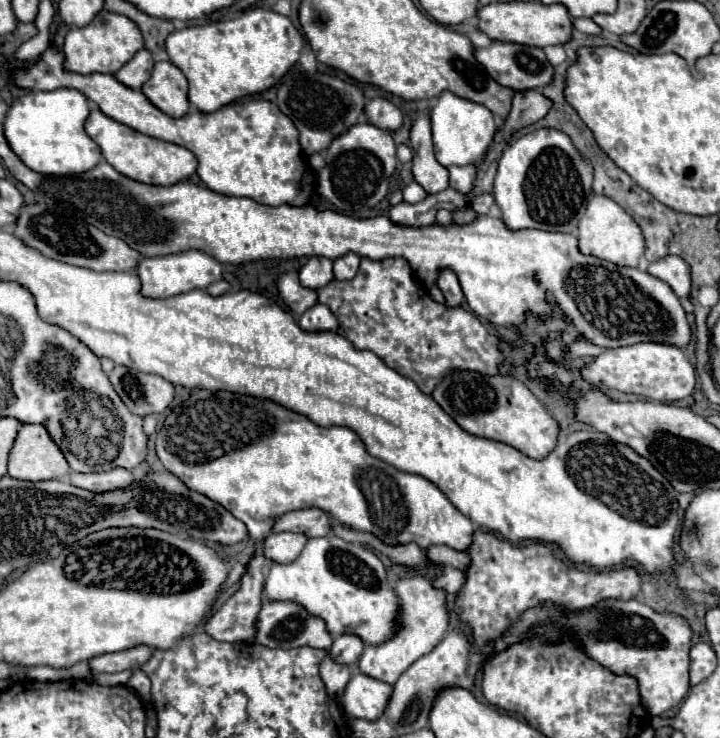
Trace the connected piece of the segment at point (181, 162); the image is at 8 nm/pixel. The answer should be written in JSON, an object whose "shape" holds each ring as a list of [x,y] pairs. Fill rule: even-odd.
{"shape":[[[100,109],[90,111],[90,117],[86,119],[84,129],[90,135],[90,139],[94,143],[98,143],[98,147],[102,149],[104,159],[114,169],[118,169],[118,173],[122,173],[124,177],[130,177],[134,181],[140,181],[140,183],[146,183],[146,185],[170,187],[178,181],[186,181],[190,175],[196,173],[198,161],[196,161],[192,151],[188,151],[186,147],[168,143],[168,141],[148,137],[144,133],[138,133],[132,127],[106,117]]]}

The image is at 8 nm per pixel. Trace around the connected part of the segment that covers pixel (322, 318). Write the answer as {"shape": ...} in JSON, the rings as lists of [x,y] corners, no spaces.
{"shape":[[[316,303],[314,307],[310,307],[300,319],[298,319],[298,325],[302,331],[308,331],[308,333],[318,333],[318,331],[332,331],[336,333],[338,331],[338,319],[332,315],[332,311],[326,307],[326,305],[320,305]]]}

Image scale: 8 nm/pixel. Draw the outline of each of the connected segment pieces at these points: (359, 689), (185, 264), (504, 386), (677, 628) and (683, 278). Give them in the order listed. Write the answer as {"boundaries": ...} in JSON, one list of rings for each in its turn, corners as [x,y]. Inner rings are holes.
{"boundaries":[[[[356,673],[346,685],[346,691],[340,699],[340,709],[346,717],[360,717],[374,721],[384,713],[392,689],[394,687],[386,685],[384,681],[366,677],[364,673]]],[[[190,249],[186,253],[174,253],[166,257],[148,257],[138,265],[138,277],[142,281],[142,295],[152,299],[166,299],[192,289],[206,289],[210,283],[222,279],[222,265],[214,257]]],[[[452,371],[434,389],[432,399],[470,435],[506,443],[532,459],[544,459],[558,441],[560,427],[530,389],[512,375],[480,375],[474,371]]],[[[606,599],[578,613],[568,611],[558,603],[542,601],[538,607],[522,613],[502,637],[492,641],[492,647],[498,653],[514,643],[528,641],[534,635],[544,643],[558,643],[568,633],[590,659],[610,669],[614,675],[634,677],[638,681],[642,703],[650,715],[664,715],[686,697],[690,689],[688,651],[692,645],[692,627],[682,615],[656,611],[638,599]]],[[[668,255],[660,261],[654,261],[649,264],[648,273],[670,285],[682,303],[690,301],[690,289],[692,289],[690,265],[682,257]]]]}

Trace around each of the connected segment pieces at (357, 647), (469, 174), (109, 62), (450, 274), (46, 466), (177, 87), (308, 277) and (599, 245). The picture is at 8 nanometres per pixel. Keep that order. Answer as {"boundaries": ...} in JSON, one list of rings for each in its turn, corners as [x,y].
{"boundaries":[[[[344,633],[344,635],[340,635],[340,637],[334,639],[334,643],[330,647],[330,655],[338,663],[352,665],[352,663],[356,663],[360,659],[362,649],[364,649],[364,641],[358,635]]],[[[476,165],[448,167],[448,173],[450,173],[450,187],[454,187],[462,195],[468,195],[472,191],[474,177],[476,177]]],[[[100,11],[94,17],[94,21],[90,21],[90,25],[74,27],[68,31],[68,35],[64,39],[64,47],[62,47],[64,69],[74,71],[74,73],[82,73],[82,75],[88,75],[88,73],[114,75],[142,47],[144,47],[142,33],[128,17],[122,17],[118,13]]],[[[440,269],[440,273],[438,273],[438,287],[442,289],[448,307],[462,305],[464,293],[462,293],[458,277],[456,277],[456,273],[452,269]]],[[[24,425],[10,449],[8,475],[26,481],[62,479],[70,471],[62,451],[42,425]]],[[[170,61],[154,65],[152,77],[140,89],[146,99],[170,117],[182,117],[188,113],[188,81],[184,73]]],[[[310,257],[300,269],[300,283],[308,289],[320,289],[334,279],[332,261],[326,257]]],[[[594,195],[590,199],[578,225],[578,241],[584,255],[594,255],[624,267],[638,267],[638,259],[644,255],[642,229],[638,229],[638,223],[614,199],[606,195]]]]}

